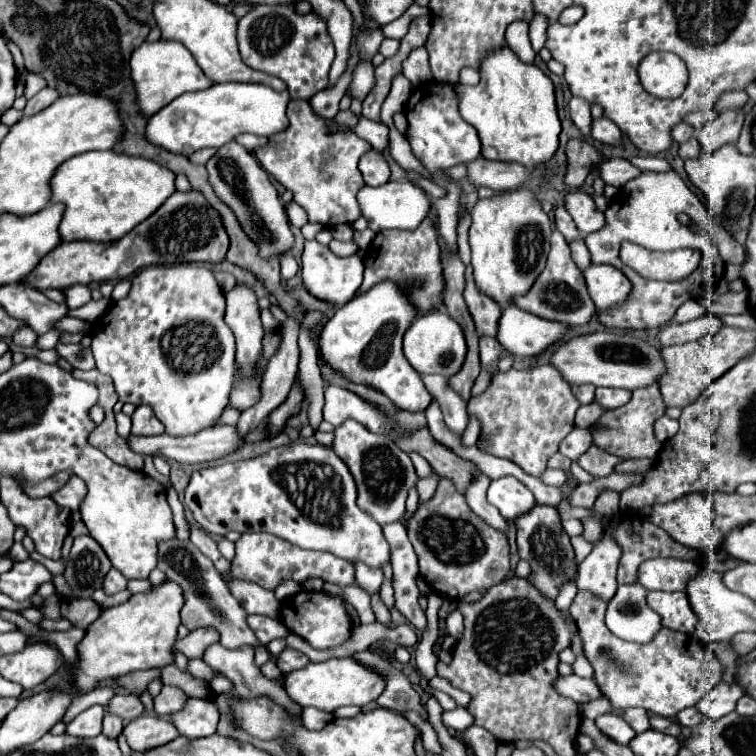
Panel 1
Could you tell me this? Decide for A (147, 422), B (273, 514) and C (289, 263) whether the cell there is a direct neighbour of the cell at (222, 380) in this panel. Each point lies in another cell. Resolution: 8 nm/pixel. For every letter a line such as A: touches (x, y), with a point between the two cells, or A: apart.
A: touches (154, 414)
B: apart
C: apart

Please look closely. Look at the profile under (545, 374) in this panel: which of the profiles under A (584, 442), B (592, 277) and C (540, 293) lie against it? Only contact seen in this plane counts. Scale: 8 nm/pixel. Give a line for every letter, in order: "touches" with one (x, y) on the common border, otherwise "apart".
A: touches (563, 438)
B: apart
C: apart

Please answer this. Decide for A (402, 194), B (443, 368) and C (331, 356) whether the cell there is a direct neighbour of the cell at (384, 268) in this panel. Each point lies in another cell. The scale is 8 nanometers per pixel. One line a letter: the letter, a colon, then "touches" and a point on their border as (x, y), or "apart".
A: touches (402, 229)
B: touches (431, 310)
C: touches (379, 282)

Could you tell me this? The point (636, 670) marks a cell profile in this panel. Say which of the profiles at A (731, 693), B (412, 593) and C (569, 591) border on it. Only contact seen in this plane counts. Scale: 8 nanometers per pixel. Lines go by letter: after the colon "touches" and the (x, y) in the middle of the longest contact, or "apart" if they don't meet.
A: touches (708, 691)
B: apart
C: touches (572, 600)

